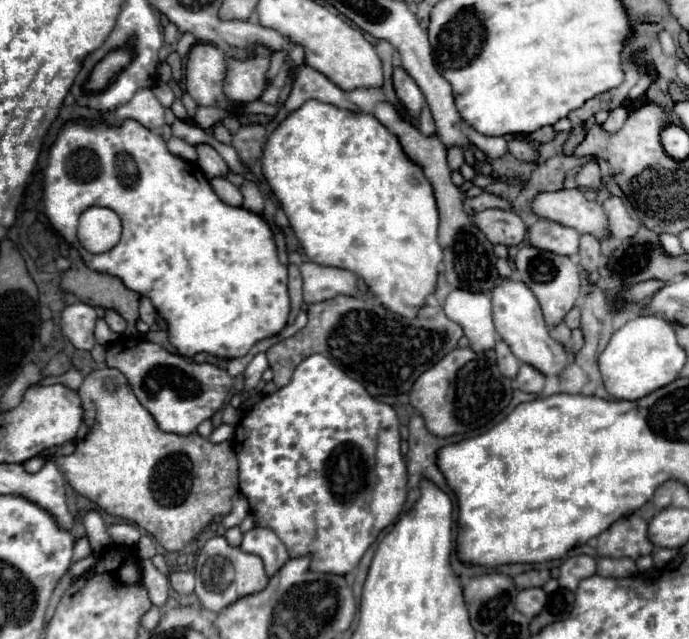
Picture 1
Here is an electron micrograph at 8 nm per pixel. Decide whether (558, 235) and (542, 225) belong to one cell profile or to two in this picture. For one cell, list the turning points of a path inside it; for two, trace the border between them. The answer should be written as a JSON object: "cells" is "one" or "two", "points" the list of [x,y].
{"cells":"one","points":[[550,228]]}

